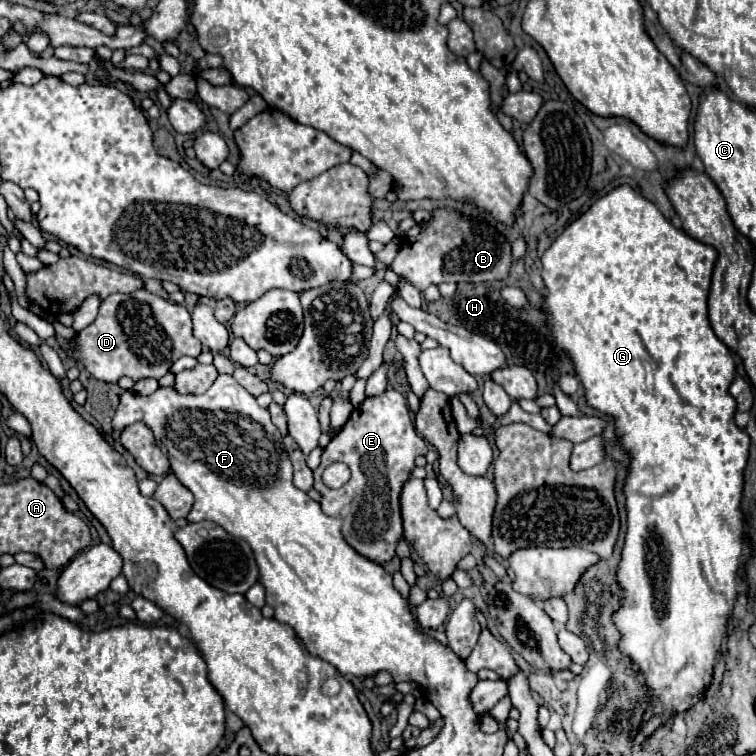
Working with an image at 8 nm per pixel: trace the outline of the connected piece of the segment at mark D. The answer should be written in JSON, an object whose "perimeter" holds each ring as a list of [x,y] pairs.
{"perimeter":[[[146,289],[128,295],[114,293],[104,299],[96,321],[80,331],[70,345],[72,349],[68,355],[80,359],[96,379],[106,383],[116,383],[124,375],[134,381],[144,377],[160,379],[182,355],[200,355],[200,341],[192,335],[190,313],[182,305],[162,299]]]}

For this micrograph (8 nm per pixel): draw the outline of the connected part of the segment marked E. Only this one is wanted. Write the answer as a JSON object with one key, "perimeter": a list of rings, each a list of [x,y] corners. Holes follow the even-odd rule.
{"perimeter":[[[386,389],[386,393],[376,395],[376,397],[366,397],[362,405],[358,405],[346,425],[332,437],[332,441],[326,445],[322,453],[322,463],[314,471],[314,489],[322,493],[322,511],[330,517],[338,517],[342,521],[342,535],[346,541],[364,557],[376,561],[376,563],[386,563],[396,555],[396,543],[402,539],[402,519],[400,519],[400,487],[404,485],[404,479],[410,479],[410,473],[414,469],[414,459],[416,455],[426,455],[426,443],[424,439],[416,433],[412,421],[410,421],[410,411],[406,397],[402,393],[396,393],[394,389]],[[336,461],[344,461],[352,477],[350,481],[340,487],[340,489],[330,489],[322,483],[322,471]]]}

